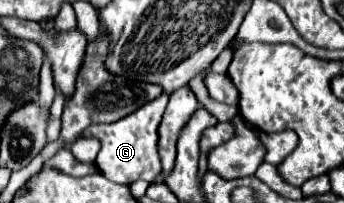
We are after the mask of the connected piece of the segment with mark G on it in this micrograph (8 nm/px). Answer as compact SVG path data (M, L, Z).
M164 92L160 98L156 98L150 104L144 104L136 112L128 114L126 118L112 122L112 124L94 124L84 130L82 138L96 138L100 140L100 152L96 158L96 168L100 174L104 174L108 180L130 186L136 180L152 182L162 166L158 156L158 124L162 120L162 114L168 104L168 94Z

